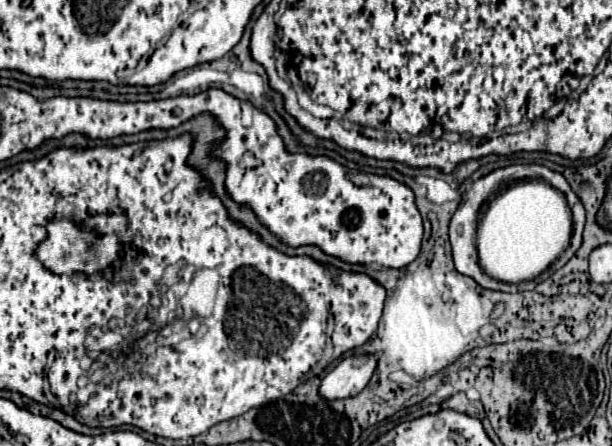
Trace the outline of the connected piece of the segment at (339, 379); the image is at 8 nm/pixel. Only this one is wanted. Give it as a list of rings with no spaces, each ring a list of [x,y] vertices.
[[[360,354],[360,356],[348,356],[344,358],[332,372],[326,374],[326,378],[320,384],[320,394],[326,400],[338,400],[356,396],[364,390],[368,380],[372,378],[376,370],[376,356],[372,354]]]

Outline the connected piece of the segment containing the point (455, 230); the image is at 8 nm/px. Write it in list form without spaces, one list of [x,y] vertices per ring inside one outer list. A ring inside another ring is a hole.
[[[514,164],[514,166],[506,166],[506,168],[496,168],[496,170],[488,172],[486,176],[482,176],[482,178],[478,178],[478,180],[472,182],[472,186],[470,186],[470,188],[466,190],[466,194],[462,196],[462,202],[460,202],[458,210],[454,212],[454,216],[452,216],[452,220],[450,220],[450,244],[452,244],[452,254],[454,254],[454,266],[456,266],[456,270],[458,270],[460,274],[474,278],[474,280],[476,280],[480,286],[484,286],[484,288],[508,292],[508,284],[506,284],[506,282],[498,282],[498,280],[490,278],[490,276],[478,266],[478,250],[476,249],[475,241],[480,206],[484,204],[484,200],[486,200],[494,190],[498,190],[498,186],[500,186],[502,182],[508,182],[508,180],[522,180],[522,178],[534,178],[534,174],[538,174],[538,178],[546,178],[546,182],[550,182],[550,186],[554,186],[556,190],[562,190],[562,194],[566,194],[568,206],[570,206],[570,210],[572,210],[572,214],[574,214],[574,226],[572,226],[574,234],[572,234],[570,246],[562,252],[562,258],[558,258],[558,262],[554,262],[554,266],[550,266],[550,274],[552,274],[554,270],[562,268],[562,266],[574,256],[574,252],[580,248],[580,242],[582,242],[582,228],[584,228],[584,206],[582,206],[580,198],[572,192],[570,184],[566,182],[566,178],[564,178],[562,174],[558,174],[558,172],[554,172],[554,170],[546,168],[546,166],[540,166],[540,164]]]

